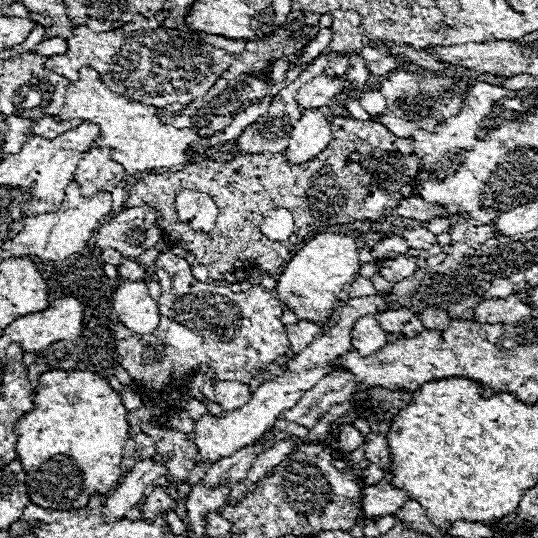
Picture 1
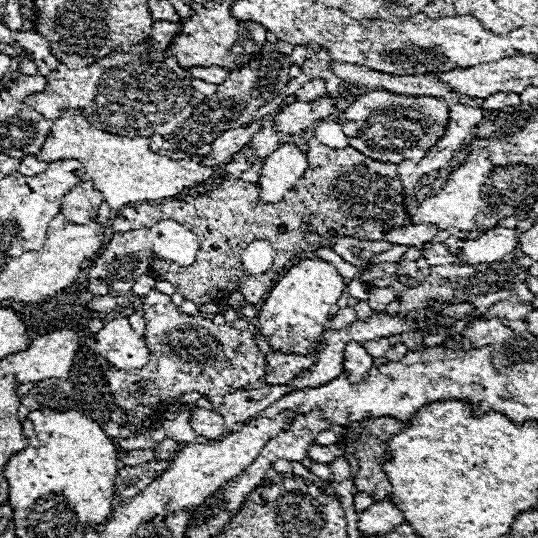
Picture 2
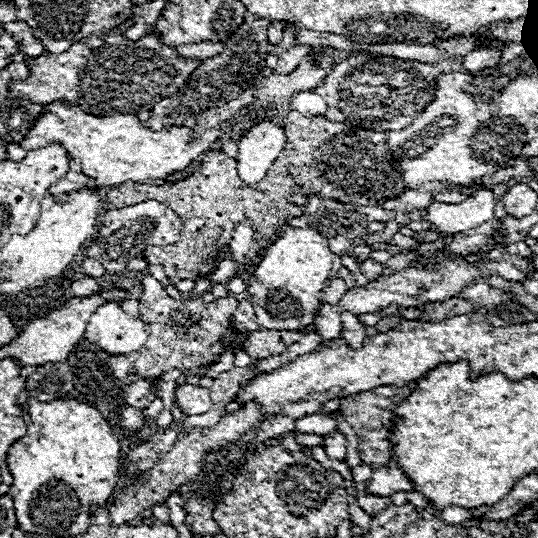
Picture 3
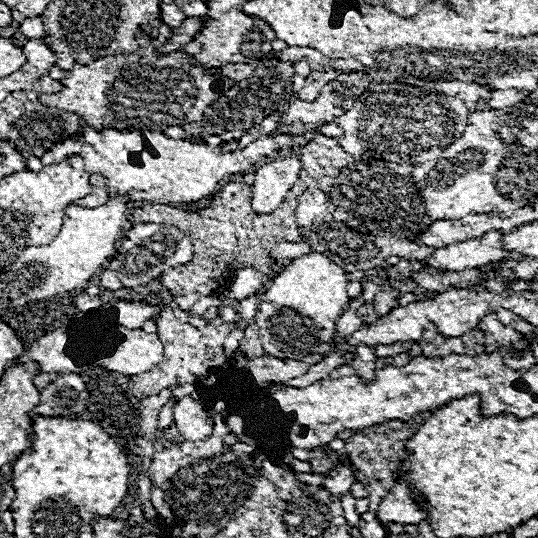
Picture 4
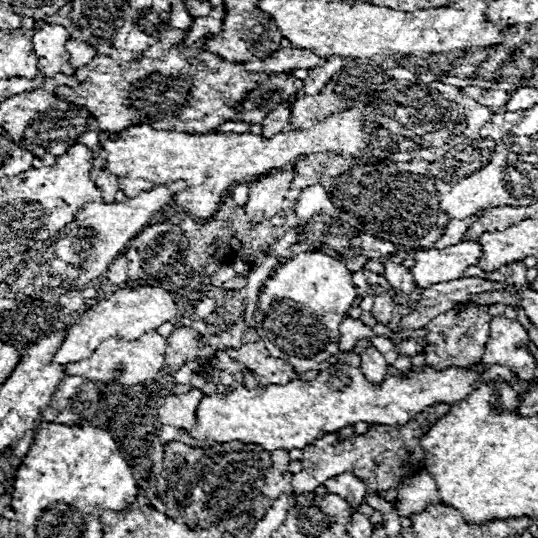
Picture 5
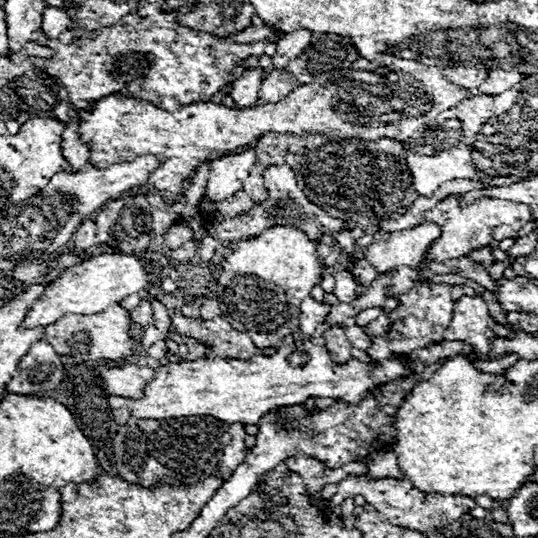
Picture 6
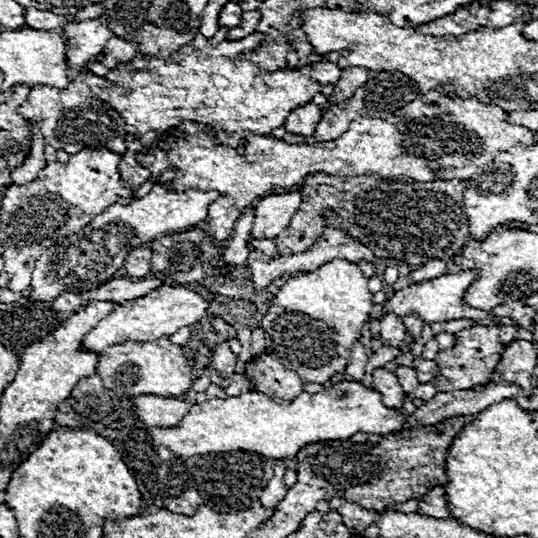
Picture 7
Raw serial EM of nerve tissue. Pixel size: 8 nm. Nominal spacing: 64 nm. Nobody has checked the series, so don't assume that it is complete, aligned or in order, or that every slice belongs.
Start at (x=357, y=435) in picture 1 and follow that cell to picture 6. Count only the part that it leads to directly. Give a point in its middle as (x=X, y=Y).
(x=314, y=475)

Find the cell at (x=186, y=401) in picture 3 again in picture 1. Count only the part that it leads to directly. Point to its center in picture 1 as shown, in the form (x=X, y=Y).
(x=232, y=396)

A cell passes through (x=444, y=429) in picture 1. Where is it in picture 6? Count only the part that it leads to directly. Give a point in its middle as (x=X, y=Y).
(x=452, y=440)

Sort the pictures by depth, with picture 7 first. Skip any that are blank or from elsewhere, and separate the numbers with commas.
7, 6, 5, 4, 3, 2, 1

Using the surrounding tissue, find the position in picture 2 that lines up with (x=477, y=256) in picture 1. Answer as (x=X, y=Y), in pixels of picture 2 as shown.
(x=458, y=278)

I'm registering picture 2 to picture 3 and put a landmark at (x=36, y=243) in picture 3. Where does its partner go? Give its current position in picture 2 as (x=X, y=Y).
(x=49, y=257)

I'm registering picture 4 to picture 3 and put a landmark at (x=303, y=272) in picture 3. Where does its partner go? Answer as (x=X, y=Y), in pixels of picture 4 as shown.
(x=315, y=300)

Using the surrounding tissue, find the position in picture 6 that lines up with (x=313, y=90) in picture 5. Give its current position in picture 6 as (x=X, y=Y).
(x=280, y=66)

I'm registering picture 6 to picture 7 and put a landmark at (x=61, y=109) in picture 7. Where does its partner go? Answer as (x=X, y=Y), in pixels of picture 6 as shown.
(x=8, y=78)

